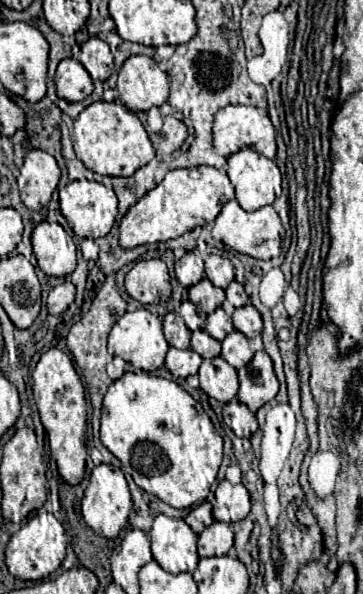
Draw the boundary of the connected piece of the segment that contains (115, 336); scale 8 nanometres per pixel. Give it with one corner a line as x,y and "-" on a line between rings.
136,309
136,311
128,311
124,313
112,327
110,335
108,335
108,351
112,355
118,355
122,357
124,361
132,363
138,371
146,371
146,373
152,373
156,371
162,363
164,363
164,357
166,357
166,351
168,351
168,341
162,333
162,323
160,323
160,317
150,313
148,309

